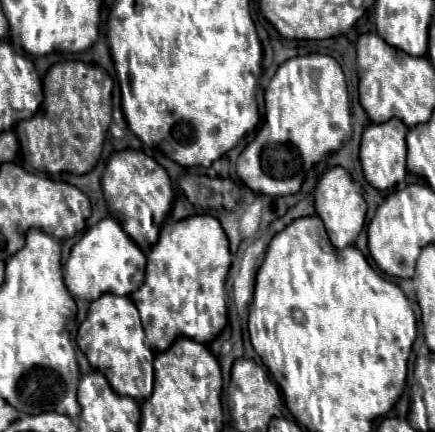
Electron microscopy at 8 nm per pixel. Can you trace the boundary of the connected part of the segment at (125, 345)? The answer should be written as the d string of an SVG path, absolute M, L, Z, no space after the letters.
M108 293L104 297L92 301L90 303L90 309L88 309L86 321L78 327L76 343L82 349L82 353L88 357L90 365L96 371L104 373L104 377L108 377L108 383L112 385L112 389L116 393L126 395L126 397L132 397L136 401L144 401L144 399L150 397L154 385L154 358L156 354L164 351L152 351L152 349L148 349L148 345L146 345L146 333L142 331L140 311L136 309L136 305L134 305L134 301L132 301L130 295L118 296Z

